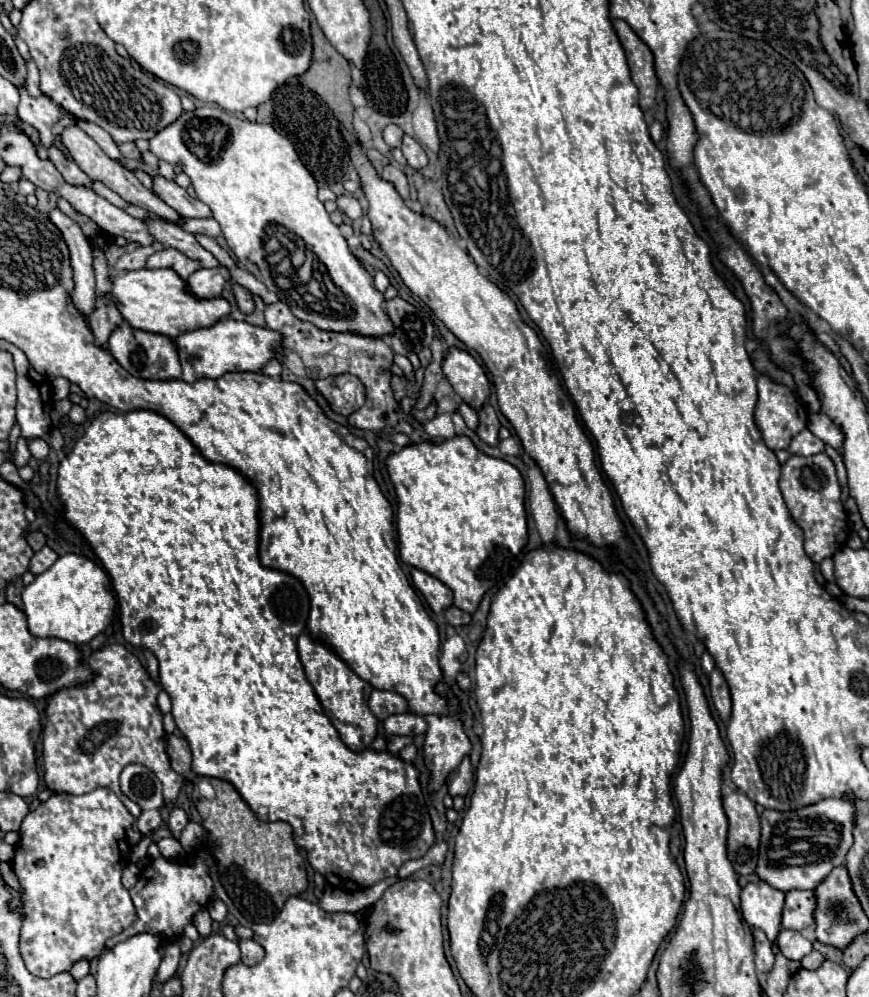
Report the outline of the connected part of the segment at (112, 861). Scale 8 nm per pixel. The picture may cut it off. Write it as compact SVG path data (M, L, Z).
M97 788L89 794L81 794L81 796L71 796L71 794L53 794L49 800L41 802L41 806L33 812L29 812L21 824L19 830L19 844L17 844L17 864L13 858L13 870L21 882L21 890L23 890L23 910L25 910L25 920L23 920L23 928L21 928L21 954L23 960L27 964L27 970L39 978L51 978L59 972L67 972L71 970L73 962L81 960L81 958L95 958L103 952L107 938L119 934L123 928L131 926L135 920L135 908L131 902L131 896L127 892L127 888L123 888L121 884L121 872L123 868L129 864L129 844L127 844L127 836L125 832L133 826L135 818L131 816L131 812L123 806L123 802L105 788Z

